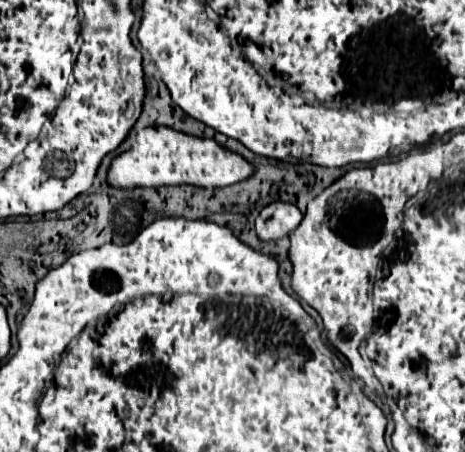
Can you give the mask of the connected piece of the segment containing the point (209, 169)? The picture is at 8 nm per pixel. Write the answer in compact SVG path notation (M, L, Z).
M147 127L137 135L137 143L123 155L113 159L109 169L109 183L113 187L163 187L163 185L199 185L225 187L243 181L251 175L251 165L223 149L211 139L191 137L169 127Z

